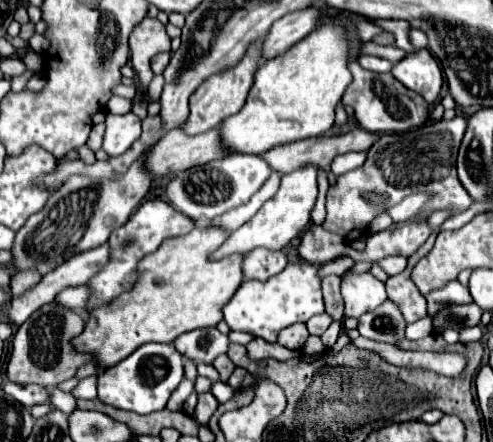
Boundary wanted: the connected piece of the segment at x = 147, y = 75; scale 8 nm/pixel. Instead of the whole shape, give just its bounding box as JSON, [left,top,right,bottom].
[129,18,171,88]

